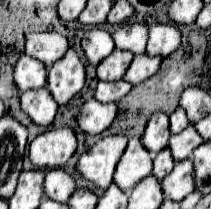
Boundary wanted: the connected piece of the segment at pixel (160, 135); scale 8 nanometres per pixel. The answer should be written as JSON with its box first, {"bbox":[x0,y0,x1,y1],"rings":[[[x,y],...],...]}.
{"bbox":[141,112,171,154],"rings":[[[157,112],[157,114],[151,116],[151,120],[149,120],[147,128],[145,128],[145,134],[141,136],[143,146],[145,146],[151,154],[161,152],[161,150],[167,146],[167,142],[169,142],[171,132],[169,132],[167,122],[169,122],[169,116],[163,114],[163,112]]]}

